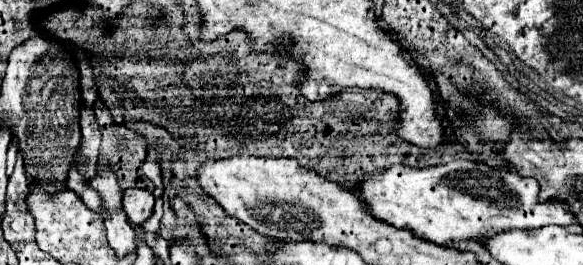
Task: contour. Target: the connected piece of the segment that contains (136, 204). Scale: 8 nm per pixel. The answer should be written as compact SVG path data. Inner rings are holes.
M127 189L123 195L123 209L135 225L143 225L153 213L155 199L145 189Z

